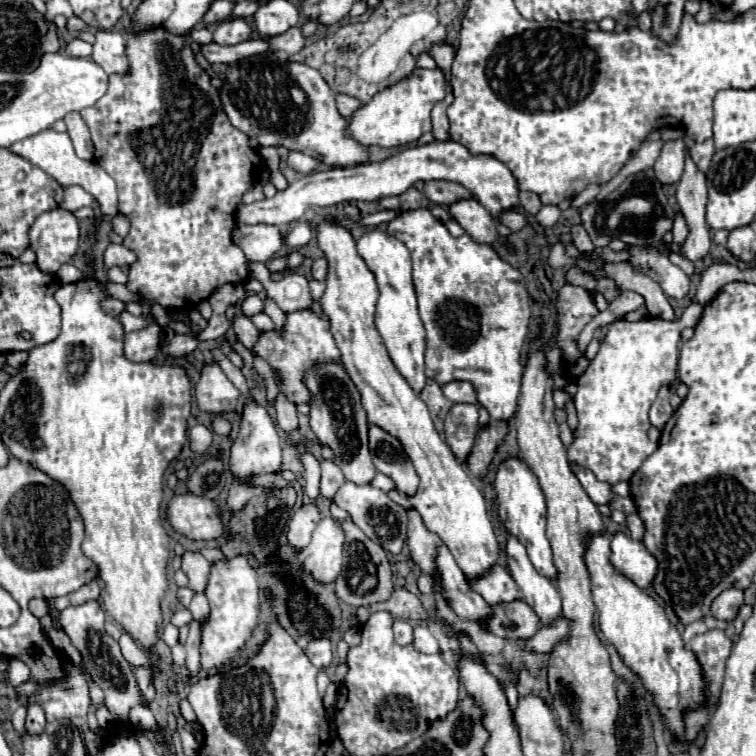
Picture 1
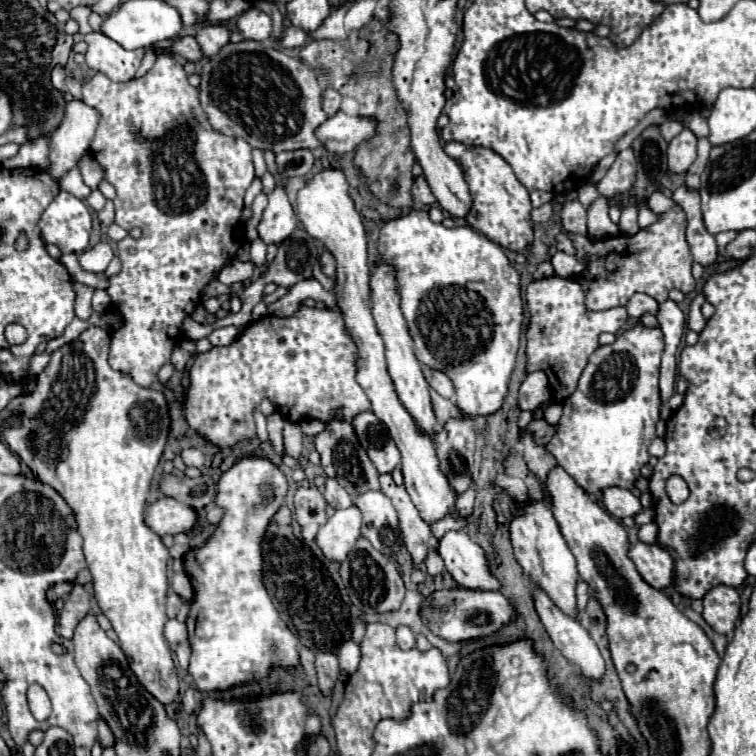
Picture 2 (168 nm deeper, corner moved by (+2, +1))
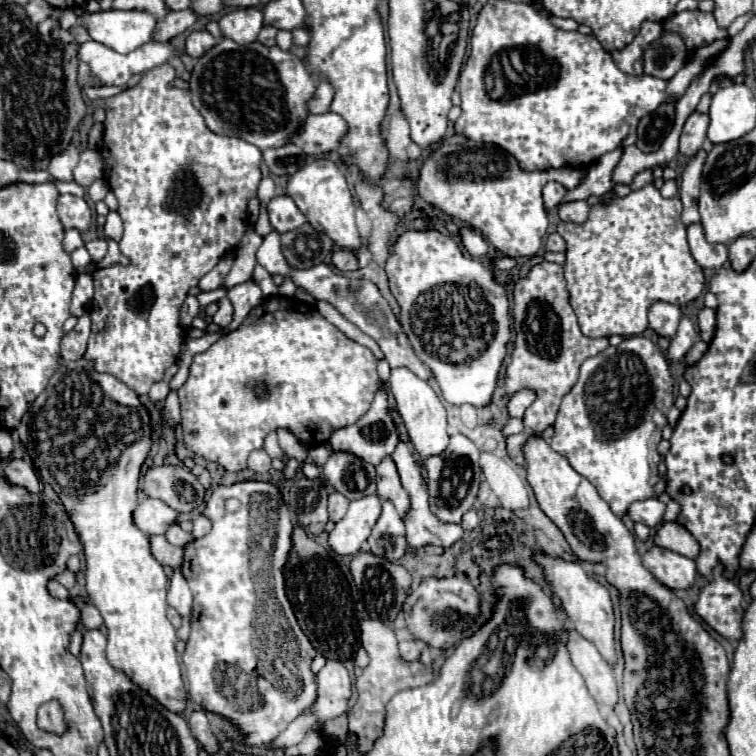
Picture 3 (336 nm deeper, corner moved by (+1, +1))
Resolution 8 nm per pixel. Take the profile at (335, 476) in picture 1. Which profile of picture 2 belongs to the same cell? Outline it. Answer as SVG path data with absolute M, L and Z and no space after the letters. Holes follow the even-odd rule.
M326 478L326 490L324 490L324 498L330 506L338 508L348 508L352 504L352 498L346 494L346 490L334 480L334 478Z

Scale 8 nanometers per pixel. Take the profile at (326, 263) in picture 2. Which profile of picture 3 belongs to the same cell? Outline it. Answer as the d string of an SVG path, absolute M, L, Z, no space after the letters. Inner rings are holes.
M339 250L339 252L333 252L333 264L335 264L341 272L357 270L357 254L355 254L353 250Z

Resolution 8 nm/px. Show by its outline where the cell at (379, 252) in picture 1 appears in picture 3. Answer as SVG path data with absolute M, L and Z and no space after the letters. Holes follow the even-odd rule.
M395 368L395 370L391 370L391 396L395 398L395 408L397 408L399 416L403 418L403 424L405 424L405 430L409 436L409 444L415 450L415 454L423 460L429 456L435 456L435 454L443 454L443 450L447 448L447 442L449 442L447 414L445 414L445 406L441 404L441 400L433 392L433 388L425 380L419 380L411 370Z

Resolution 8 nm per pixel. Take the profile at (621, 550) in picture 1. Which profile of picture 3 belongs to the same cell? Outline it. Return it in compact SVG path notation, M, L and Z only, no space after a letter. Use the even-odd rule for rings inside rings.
M659 546L643 554L643 566L671 590L687 590L699 576L695 560Z

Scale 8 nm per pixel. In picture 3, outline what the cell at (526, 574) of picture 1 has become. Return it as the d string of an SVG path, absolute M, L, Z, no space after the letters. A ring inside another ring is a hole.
M569 630L567 650L575 668L585 678L587 690L593 696L593 700L613 710L619 702L613 668L607 662L603 662L603 656L599 654L599 650L595 650L595 646L575 630Z

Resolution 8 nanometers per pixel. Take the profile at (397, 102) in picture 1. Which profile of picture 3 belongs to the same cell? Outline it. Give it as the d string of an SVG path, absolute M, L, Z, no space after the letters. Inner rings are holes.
M309 114L303 120L303 126L299 126L299 134L291 138L291 144L299 146L307 156L321 156L337 150L345 132L347 122L339 114Z

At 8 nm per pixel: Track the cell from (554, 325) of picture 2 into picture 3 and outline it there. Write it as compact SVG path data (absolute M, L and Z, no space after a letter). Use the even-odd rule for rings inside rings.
M543 260L533 266L525 278L515 280L513 286L513 320L515 344L511 362L505 372L505 390L513 396L519 390L533 390L535 400L523 416L523 424L533 434L541 434L555 422L561 398L575 386L581 364L597 356L609 346L607 338L587 338L581 334L575 312L565 290L563 266Z

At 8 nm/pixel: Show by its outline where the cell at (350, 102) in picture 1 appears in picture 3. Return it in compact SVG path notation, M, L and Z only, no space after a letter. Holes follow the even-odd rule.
M317 82L317 88L315 88L315 94L311 98L311 102L307 102L307 108L311 114L325 114L329 112L329 104L333 100L333 86L329 82Z

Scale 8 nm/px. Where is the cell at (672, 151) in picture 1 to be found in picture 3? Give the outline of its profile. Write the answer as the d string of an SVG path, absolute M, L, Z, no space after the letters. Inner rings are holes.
M693 112L687 118L681 134L681 146L679 146L679 150L685 156L693 156L701 148L703 140L707 138L707 126L709 126L709 114Z

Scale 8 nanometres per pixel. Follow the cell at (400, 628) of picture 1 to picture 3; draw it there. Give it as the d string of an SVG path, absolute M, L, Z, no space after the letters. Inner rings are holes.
M403 640L403 642L399 642L399 650L401 650L403 660L413 662L413 660L419 660L421 644L419 644L419 642L415 642L415 640Z

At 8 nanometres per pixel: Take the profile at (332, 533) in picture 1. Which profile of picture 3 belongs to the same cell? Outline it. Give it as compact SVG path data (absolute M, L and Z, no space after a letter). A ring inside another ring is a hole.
M377 494L353 500L343 520L329 532L329 546L337 554L357 554L363 542L369 538L377 518L381 514L381 500Z

